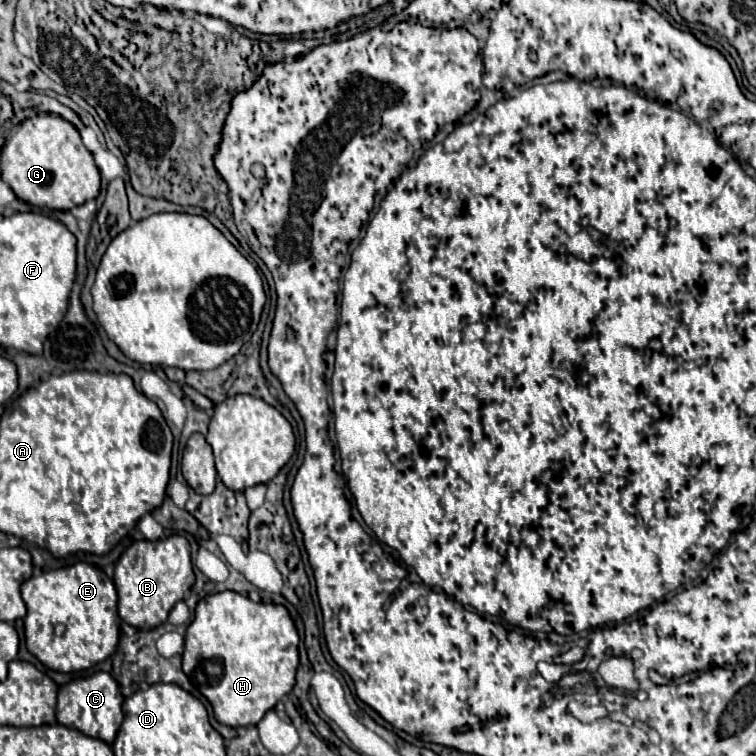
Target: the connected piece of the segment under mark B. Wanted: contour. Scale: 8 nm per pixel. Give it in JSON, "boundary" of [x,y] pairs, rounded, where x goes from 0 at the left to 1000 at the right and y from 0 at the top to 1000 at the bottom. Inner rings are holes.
{"boundary":[[[229,706],[213,714],[181,714],[157,738],[149,759],[155,778],[157,815],[184,831],[200,833],[221,820],[224,807],[242,794],[245,783],[255,775],[258,759],[253,746],[253,725],[245,709]]]}

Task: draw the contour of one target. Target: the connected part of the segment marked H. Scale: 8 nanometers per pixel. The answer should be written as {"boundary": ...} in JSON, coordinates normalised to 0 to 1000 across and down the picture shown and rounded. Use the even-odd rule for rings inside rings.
{"boundary":[[[306,780],[276,786],[263,794],[258,817],[245,836],[242,889],[263,910],[263,915],[279,929],[284,950],[306,963],[337,960],[353,939],[358,939],[390,905],[390,889],[396,881],[396,839],[385,820],[385,812],[372,799],[335,796],[327,788]]]}

